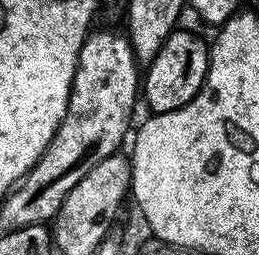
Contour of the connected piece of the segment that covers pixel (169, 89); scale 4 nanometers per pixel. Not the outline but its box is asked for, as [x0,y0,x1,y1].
[143,29,210,115]

